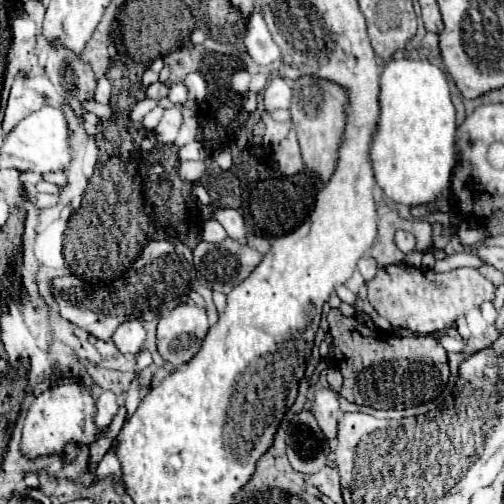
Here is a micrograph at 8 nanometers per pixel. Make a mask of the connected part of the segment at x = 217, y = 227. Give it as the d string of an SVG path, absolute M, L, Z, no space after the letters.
M207 220L203 224L203 240L205 242L219 242L219 240L225 240L225 238L227 238L227 234L225 234L225 230L219 222Z

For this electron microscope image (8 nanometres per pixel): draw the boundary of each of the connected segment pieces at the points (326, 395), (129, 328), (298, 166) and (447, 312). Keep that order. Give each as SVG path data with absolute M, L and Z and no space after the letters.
M323 388L315 394L315 406L313 406L313 416L317 418L323 434L327 440L337 438L337 424L341 418L339 412L339 394Z
M139 320L123 322L113 334L113 342L119 348L119 352L125 354L125 356L139 354L143 344L145 344L145 328L143 328L143 324Z
M291 130L287 134L287 138L281 140L277 152L275 152L275 160L279 164L279 170L283 174L297 174L301 172L305 166L303 166L303 160L301 160L301 150L299 150L299 142L297 142L297 134L295 130Z
M404 264L389 265L379 268L377 276L365 282L365 286L369 292L369 302L379 316L387 318L395 328L407 328L419 334L431 334L451 326L467 308L479 306L485 300L491 302L495 296L495 286L471 267L436 273Z

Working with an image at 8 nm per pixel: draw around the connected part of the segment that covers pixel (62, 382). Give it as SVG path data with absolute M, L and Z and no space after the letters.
M79 376L57 378L49 390L37 396L37 400L31 404L27 412L21 436L21 454L27 460L35 460L39 456L61 454L67 444L75 446L93 444L99 438L99 434L105 432L105 428L99 428L95 424L95 414L97 406L91 388L87 388Z

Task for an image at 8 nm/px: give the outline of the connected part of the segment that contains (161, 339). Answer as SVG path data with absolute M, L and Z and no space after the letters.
M179 304L171 314L163 316L157 326L157 348L165 362L175 368L187 364L199 350L209 320L203 308L195 304Z

